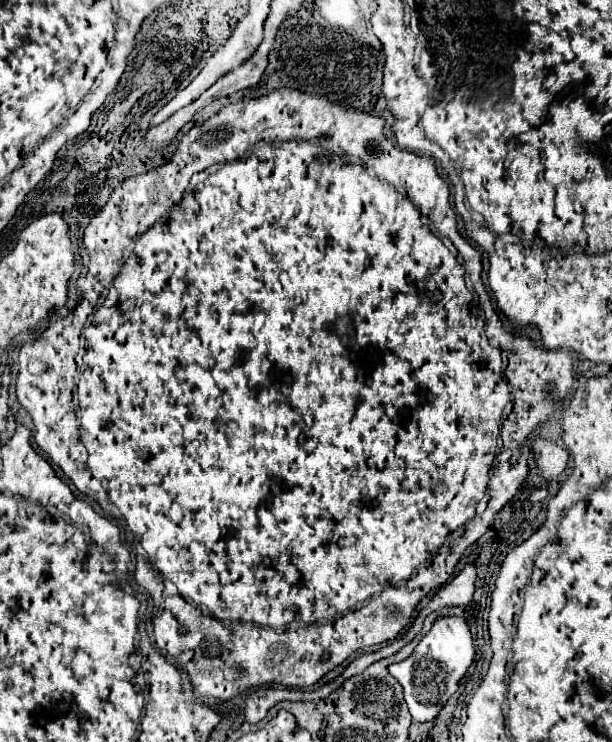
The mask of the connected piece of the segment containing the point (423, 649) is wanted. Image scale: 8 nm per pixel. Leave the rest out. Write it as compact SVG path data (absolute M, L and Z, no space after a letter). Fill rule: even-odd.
M460 615L436 617L432 629L420 639L412 655L396 665L390 665L390 673L404 689L404 701L414 721L434 721L440 709L446 705L450 695L458 691L460 679L466 675L476 655L470 627Z

